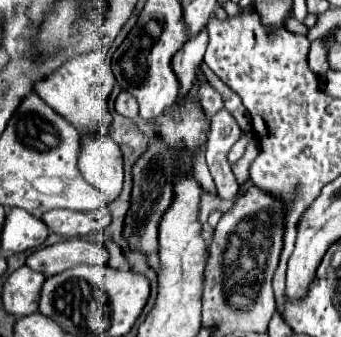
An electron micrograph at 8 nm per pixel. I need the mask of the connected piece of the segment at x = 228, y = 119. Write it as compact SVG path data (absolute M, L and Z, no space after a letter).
M219 111L211 117L211 131L207 141L207 167L217 185L221 199L233 199L237 195L237 179L233 179L231 165L227 163L227 153L233 143L241 137L241 129L229 111Z

